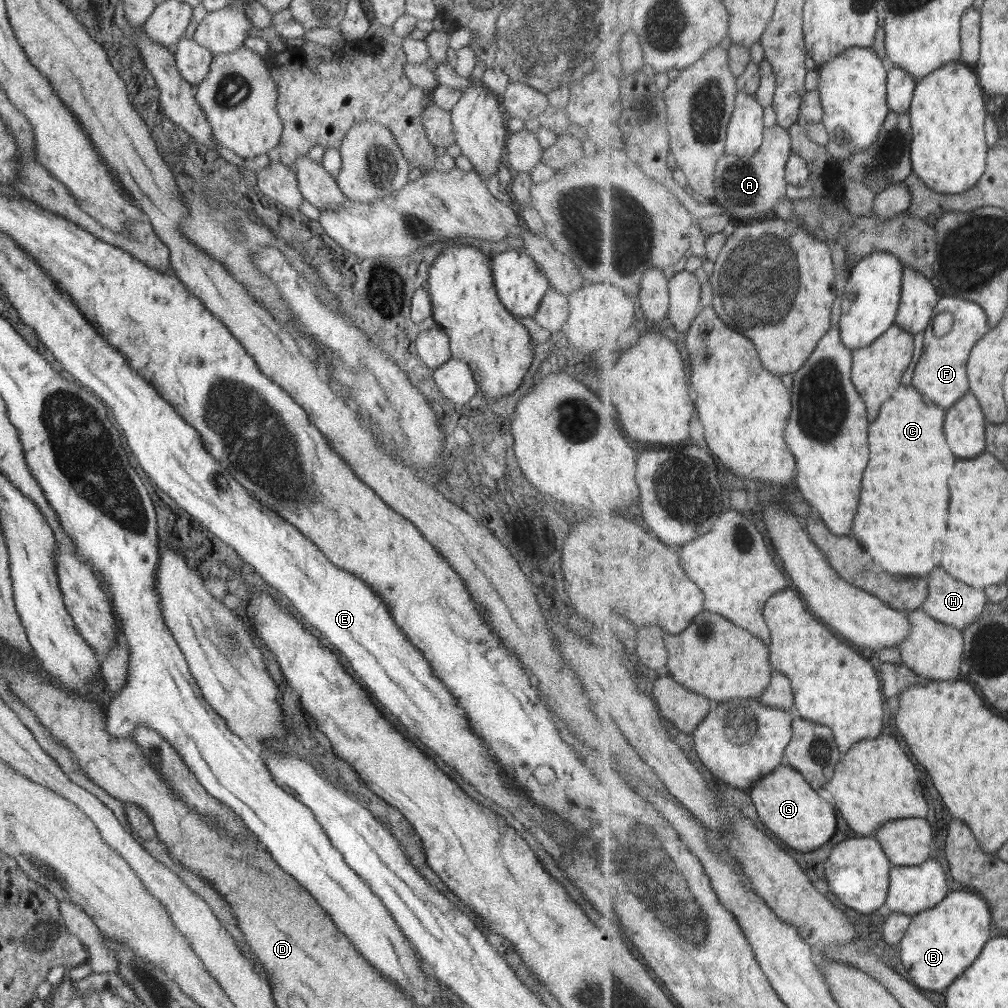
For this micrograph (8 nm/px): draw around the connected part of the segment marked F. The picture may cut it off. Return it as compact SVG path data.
M942 298L938 313L954 312L956 314L956 328L948 336L938 336L932 326L926 332L925 351L917 367L913 378L921 392L928 394L936 403L946 410L956 407L968 394L972 393L971 375L969 374L969 363L974 348L993 330L991 316L987 308L973 300L963 298Z

